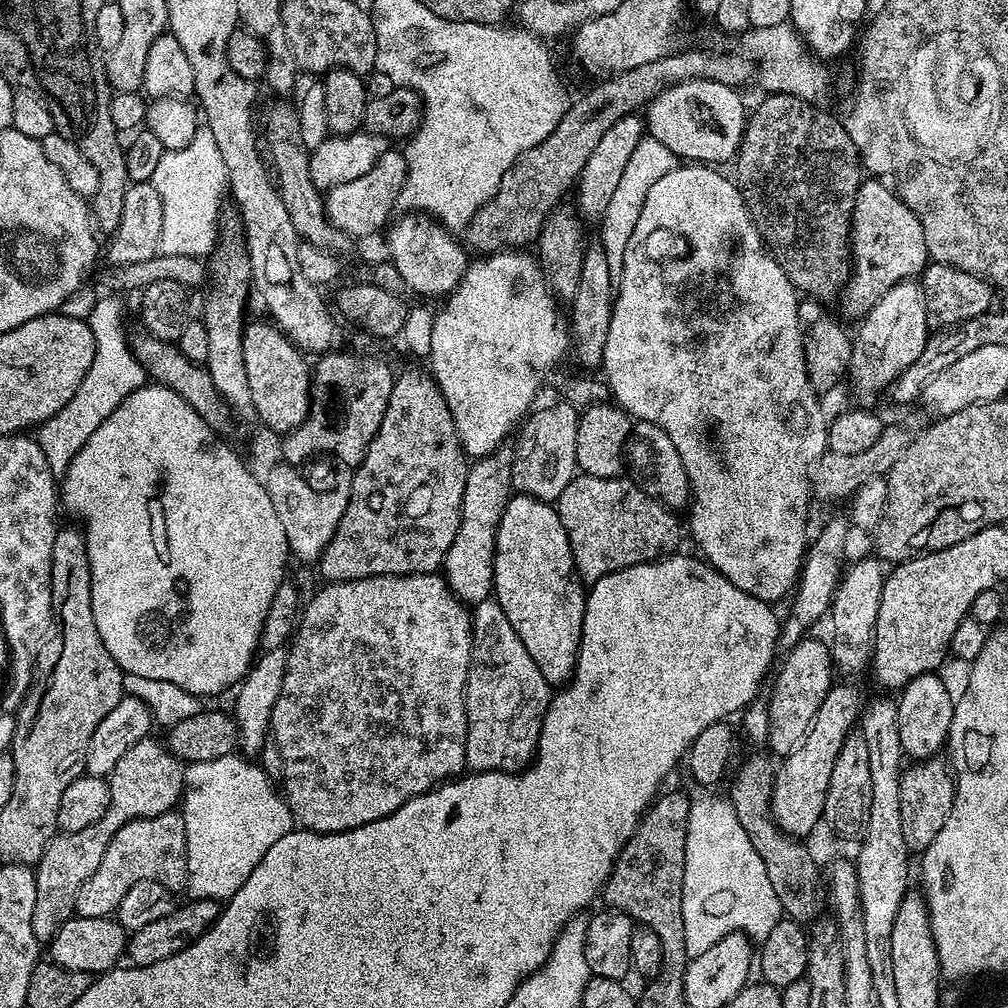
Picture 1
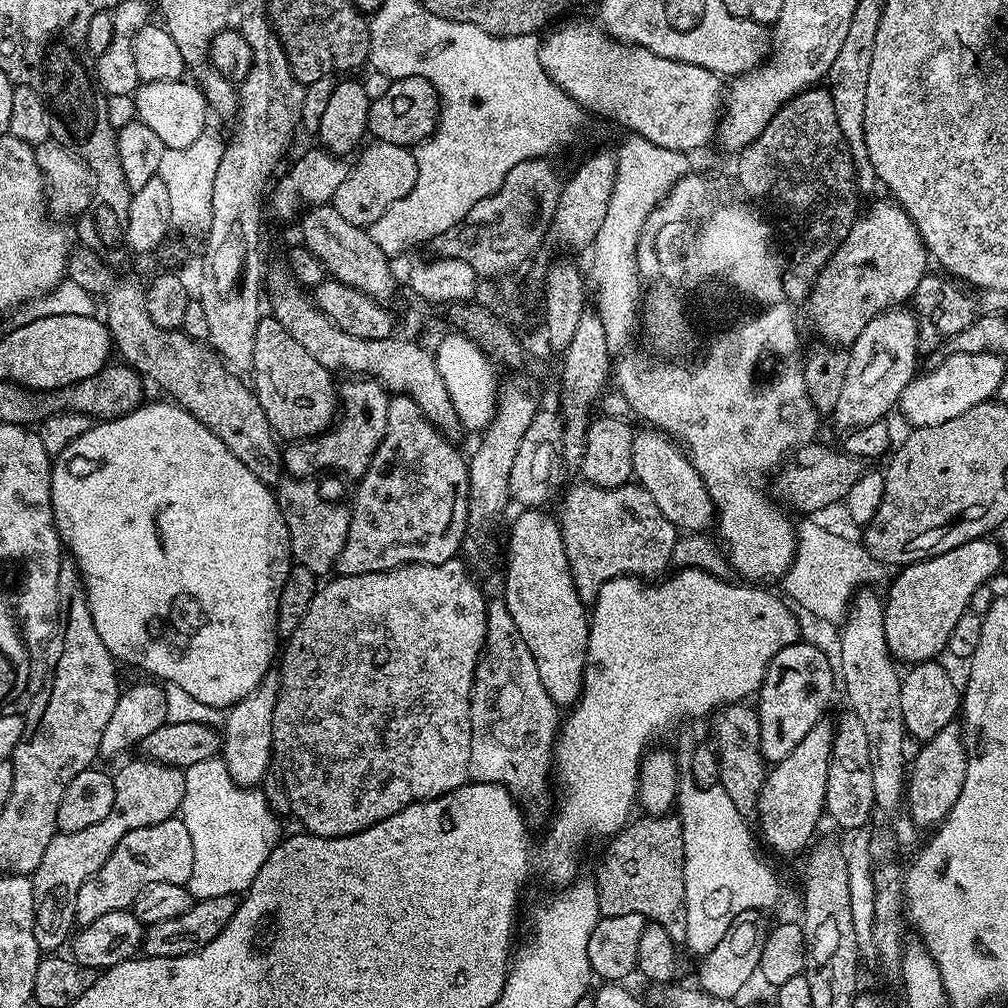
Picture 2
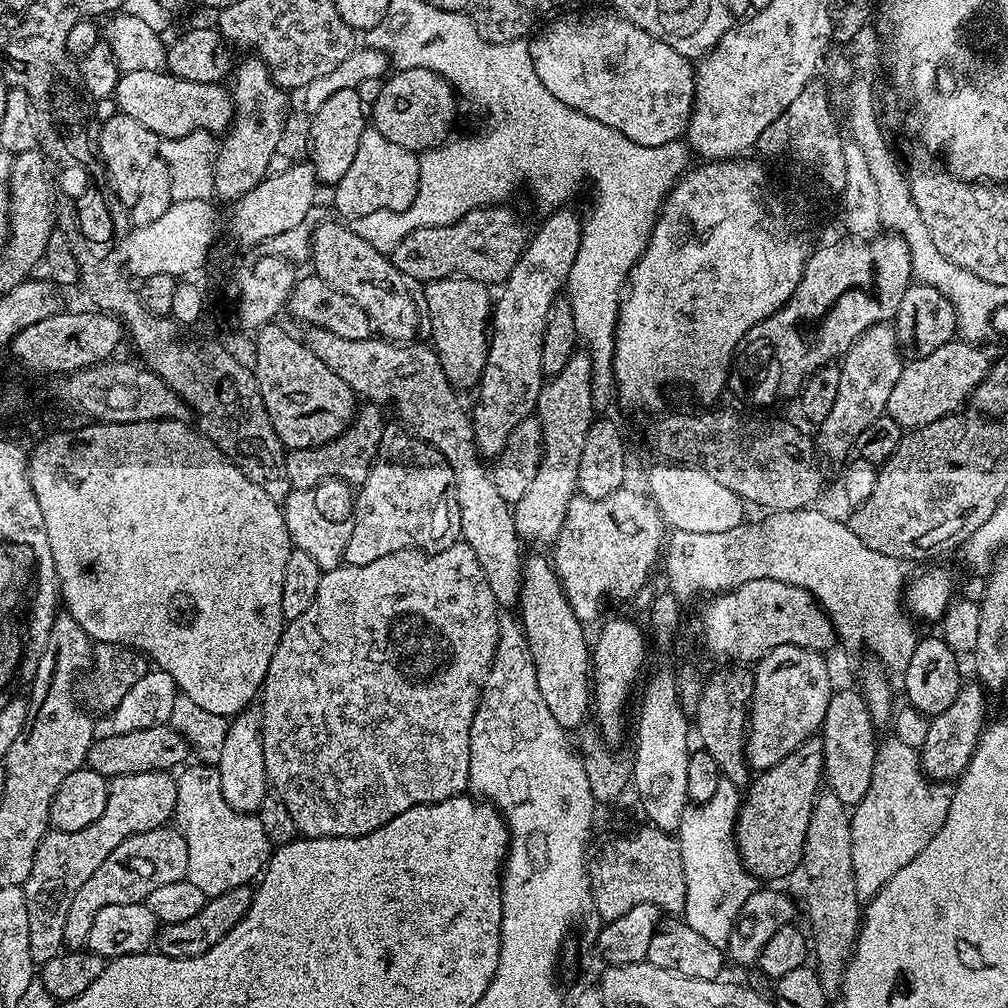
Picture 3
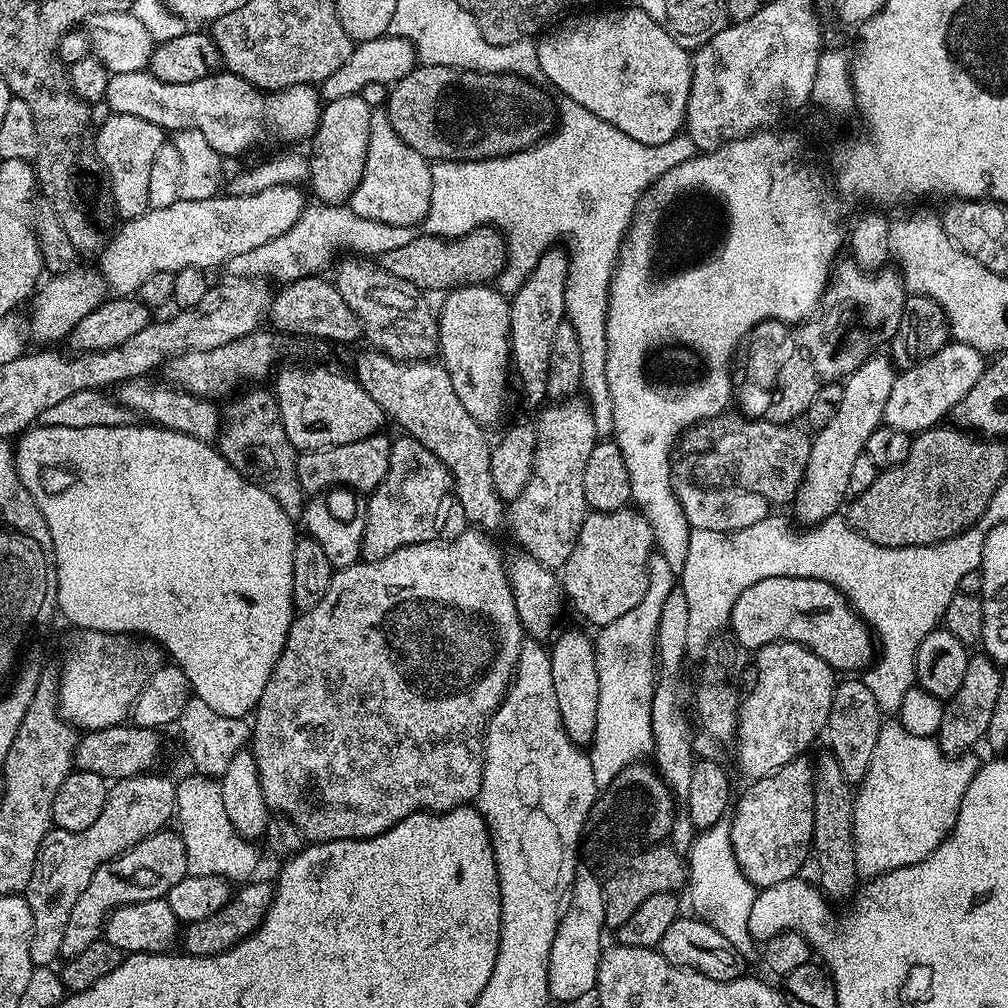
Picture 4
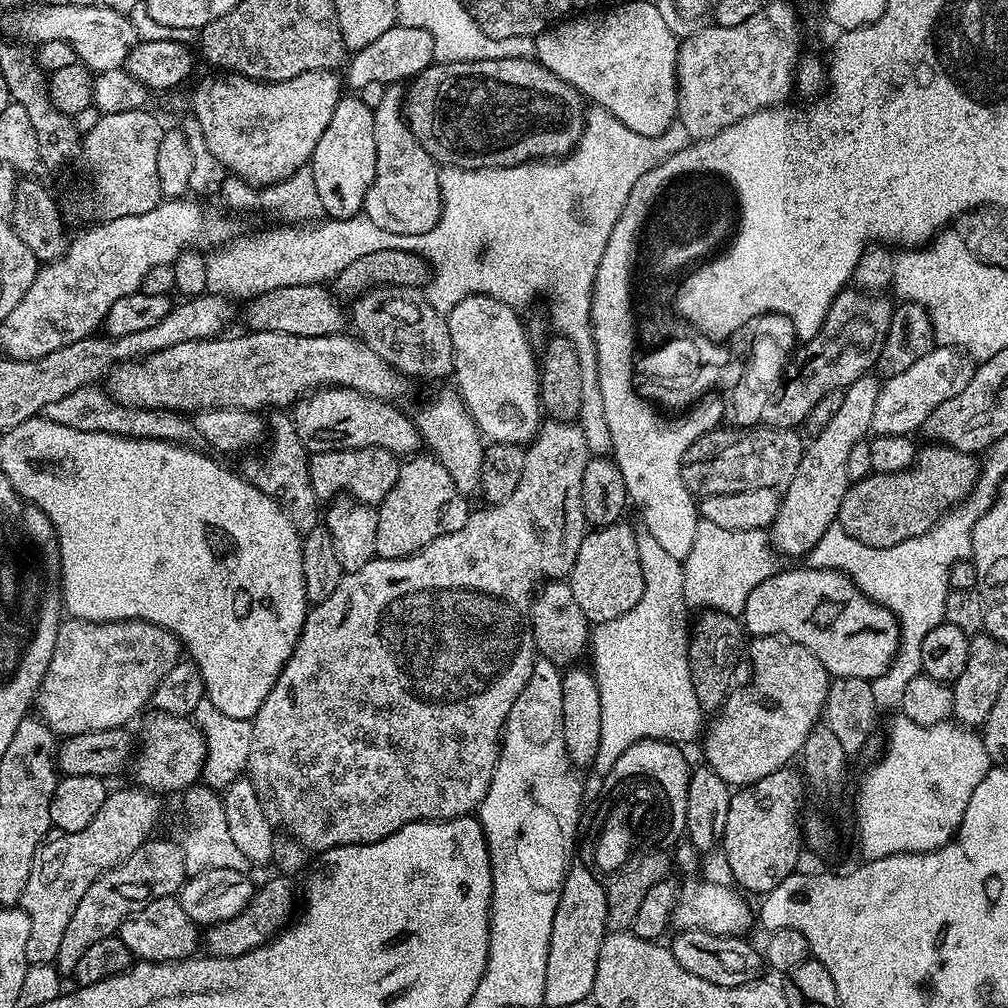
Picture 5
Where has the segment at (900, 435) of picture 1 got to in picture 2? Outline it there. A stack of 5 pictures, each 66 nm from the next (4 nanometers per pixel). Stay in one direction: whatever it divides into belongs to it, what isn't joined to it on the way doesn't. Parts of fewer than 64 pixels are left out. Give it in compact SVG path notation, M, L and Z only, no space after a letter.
M820 443L803 445L795 453L796 461L793 464L785 463L775 473L776 481L772 484L773 490L771 489L775 499L784 506L793 504L798 511L804 512L800 514L816 514L812 512L820 512L831 504L839 505L850 494L850 486L854 486L854 482L858 482L858 478L866 470L865 461L857 456L850 456L843 450L836 453L834 449Z

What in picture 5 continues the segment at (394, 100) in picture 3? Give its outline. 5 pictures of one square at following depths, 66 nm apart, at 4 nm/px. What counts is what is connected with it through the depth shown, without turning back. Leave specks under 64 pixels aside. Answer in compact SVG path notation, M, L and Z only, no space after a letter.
M526 56L514 58L498 58L497 60L459 60L458 62L433 62L426 68L421 68L420 73L412 77L406 88L404 97L404 118L407 120L414 138L430 154L437 165L449 168L505 168L506 166L518 166L519 164L531 164L544 162L549 158L563 158L576 147L580 135L584 133L586 119L586 101L574 86L562 82L558 74L546 70L539 60Z

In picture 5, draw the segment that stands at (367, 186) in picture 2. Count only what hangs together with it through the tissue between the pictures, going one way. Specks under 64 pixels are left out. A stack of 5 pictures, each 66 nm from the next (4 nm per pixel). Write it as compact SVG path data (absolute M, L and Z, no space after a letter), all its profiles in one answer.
M403 83L389 84L382 94L382 103L373 108L374 114L374 150L376 151L376 177L370 182L370 190L366 190L366 198L362 209L363 215L374 222L374 226L382 226L382 230L390 230L394 234L426 234L434 230L442 210L442 194L440 193L440 173L438 165L426 150L414 138L407 120L404 118L404 97L406 88Z

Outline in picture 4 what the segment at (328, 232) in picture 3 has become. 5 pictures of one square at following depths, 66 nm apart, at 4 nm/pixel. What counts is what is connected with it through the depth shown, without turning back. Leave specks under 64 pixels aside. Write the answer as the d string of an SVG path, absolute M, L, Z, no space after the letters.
M348 254L345 255L345 260L341 259L339 263L335 265L336 268L336 276L334 275L334 283L336 285L336 289L338 290L338 294L342 294L342 298L346 298L346 306L350 306L350 310L354 310L354 314L358 314L358 318L360 319L360 327L362 329L363 339L366 341L369 340L371 347L375 349L377 352L384 352L388 356L392 356L396 360L430 360L433 359L440 351L440 326L438 323L437 313L434 311L434 308L431 308L430 305L427 304L425 293L421 292L419 288L416 287L415 284L411 284L410 282L406 282L402 278L394 278L394 274L390 274L385 270L385 268L380 267L379 263L375 259L365 258L360 254Z

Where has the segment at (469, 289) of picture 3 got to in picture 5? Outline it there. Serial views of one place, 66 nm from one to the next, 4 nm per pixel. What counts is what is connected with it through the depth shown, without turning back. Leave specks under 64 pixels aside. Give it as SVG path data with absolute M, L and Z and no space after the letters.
M489 296L462 298L462 302L455 304L446 314L450 346L454 350L454 387L479 428L481 437L487 438L493 444L527 445L536 437L536 431L542 423L538 358L534 352L532 354L532 346L524 333L520 316L517 309Z

